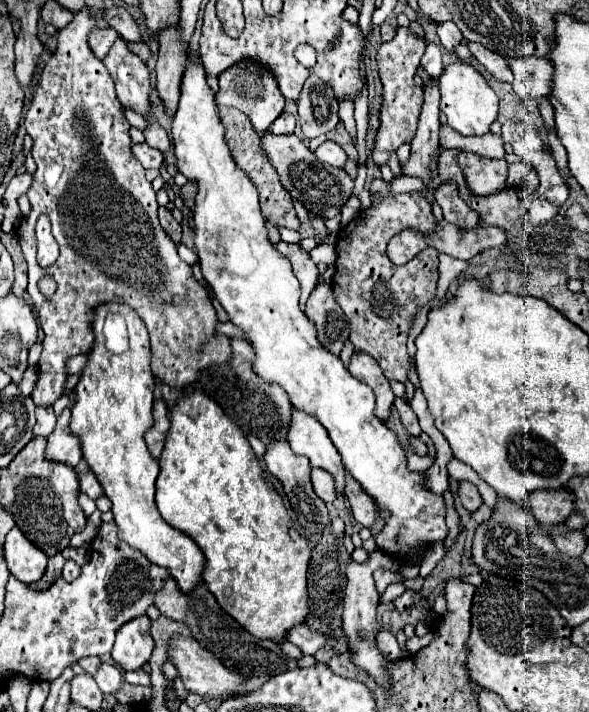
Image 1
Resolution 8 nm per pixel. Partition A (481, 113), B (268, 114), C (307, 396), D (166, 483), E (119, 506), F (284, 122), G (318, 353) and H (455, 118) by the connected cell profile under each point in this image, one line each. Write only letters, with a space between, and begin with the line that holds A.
A H
B
C G
D
E
F

